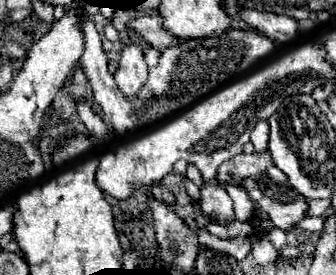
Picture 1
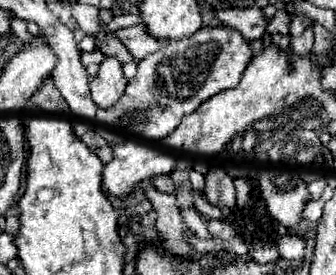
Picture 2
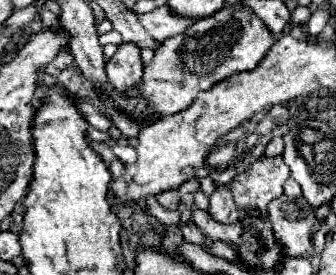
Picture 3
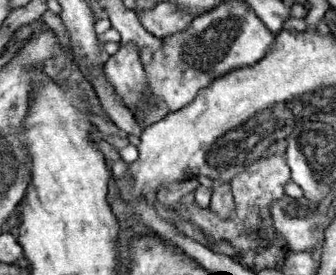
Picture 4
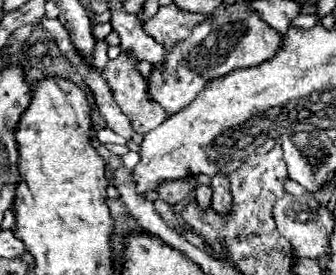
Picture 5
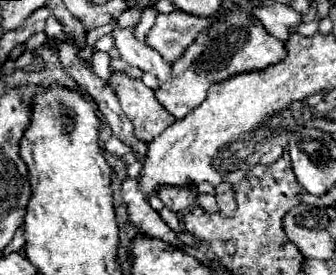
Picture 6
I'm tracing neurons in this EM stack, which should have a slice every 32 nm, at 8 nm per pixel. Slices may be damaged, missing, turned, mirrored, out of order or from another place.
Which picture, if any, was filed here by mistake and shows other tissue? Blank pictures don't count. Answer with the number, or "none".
none

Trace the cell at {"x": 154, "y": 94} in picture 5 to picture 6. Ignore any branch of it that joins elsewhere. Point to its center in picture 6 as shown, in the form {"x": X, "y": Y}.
{"x": 239, "y": 44}

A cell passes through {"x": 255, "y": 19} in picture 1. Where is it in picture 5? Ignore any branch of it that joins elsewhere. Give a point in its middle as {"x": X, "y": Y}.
{"x": 279, "y": 11}

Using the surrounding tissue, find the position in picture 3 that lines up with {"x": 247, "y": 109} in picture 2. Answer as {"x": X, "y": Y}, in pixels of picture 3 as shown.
{"x": 263, "y": 93}

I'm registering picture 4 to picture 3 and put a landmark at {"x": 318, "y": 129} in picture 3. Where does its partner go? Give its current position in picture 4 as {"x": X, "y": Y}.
{"x": 321, "y": 130}

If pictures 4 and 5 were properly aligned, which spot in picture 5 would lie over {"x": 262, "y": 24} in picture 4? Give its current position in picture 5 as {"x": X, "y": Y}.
{"x": 266, "y": 25}

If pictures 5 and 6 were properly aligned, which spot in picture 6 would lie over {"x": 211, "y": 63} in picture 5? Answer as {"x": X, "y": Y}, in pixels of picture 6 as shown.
{"x": 214, "y": 70}

